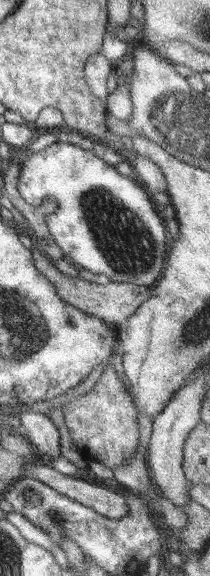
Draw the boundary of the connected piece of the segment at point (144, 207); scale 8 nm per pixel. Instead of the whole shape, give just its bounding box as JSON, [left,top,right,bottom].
[16,141,168,287]

